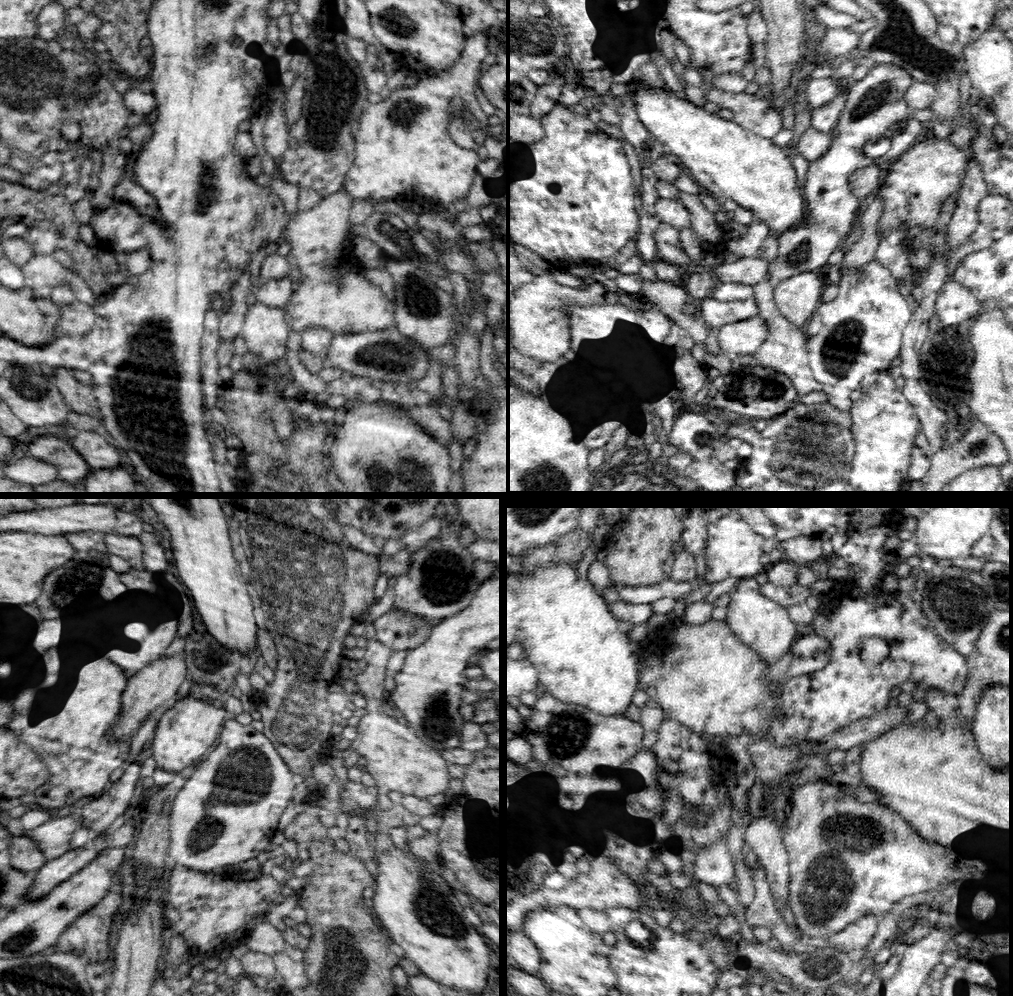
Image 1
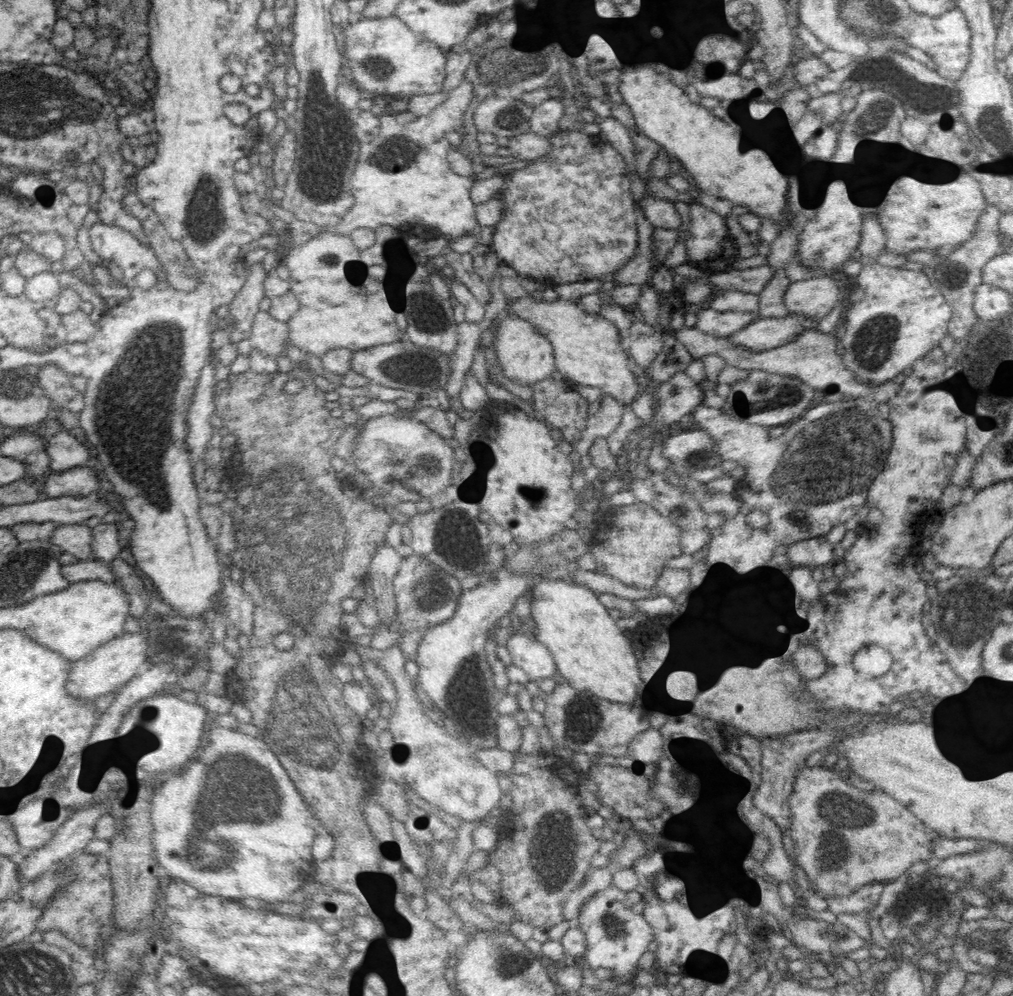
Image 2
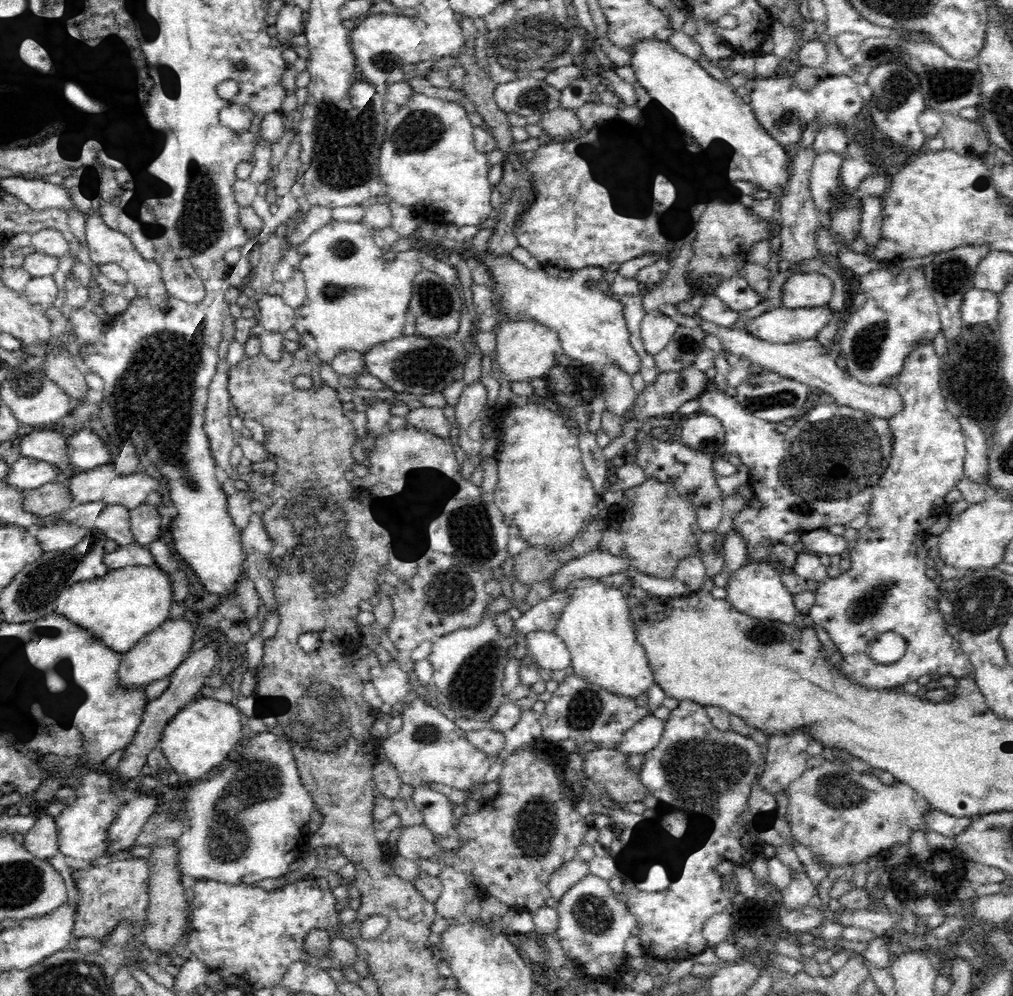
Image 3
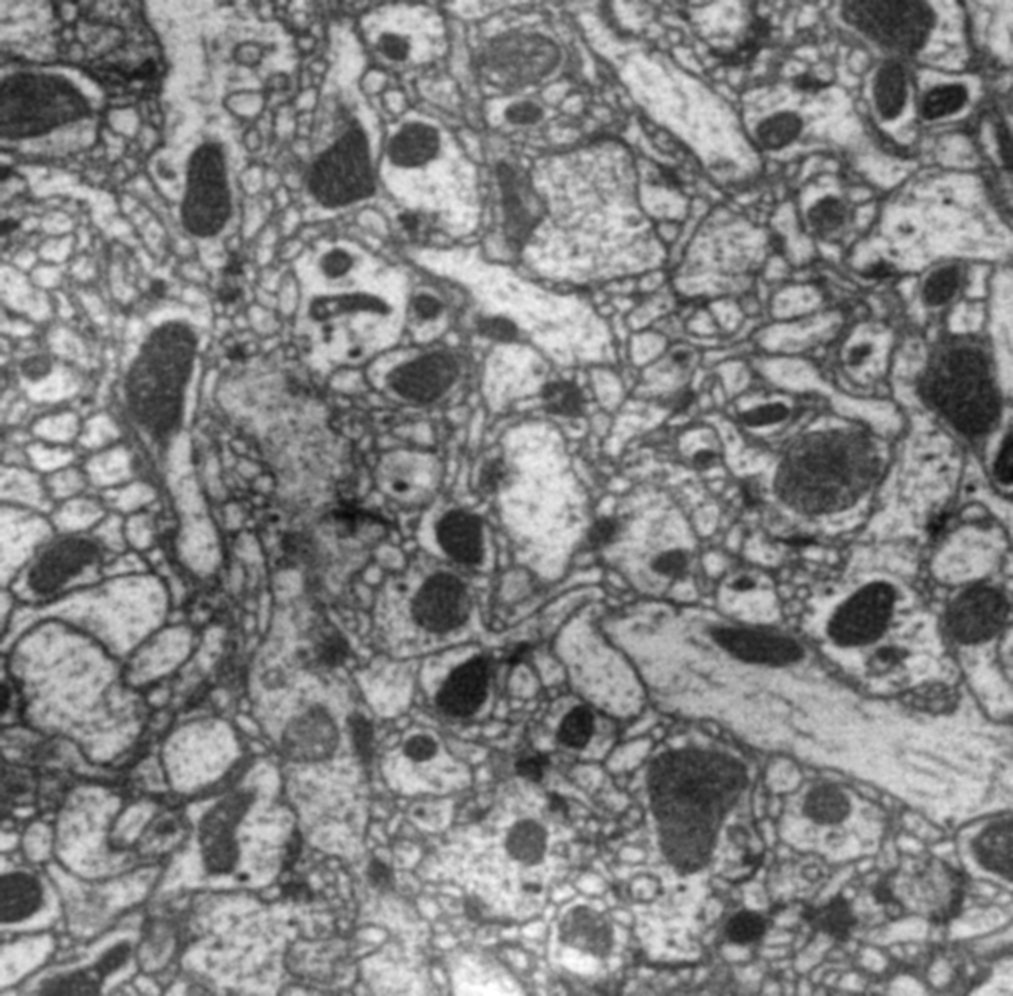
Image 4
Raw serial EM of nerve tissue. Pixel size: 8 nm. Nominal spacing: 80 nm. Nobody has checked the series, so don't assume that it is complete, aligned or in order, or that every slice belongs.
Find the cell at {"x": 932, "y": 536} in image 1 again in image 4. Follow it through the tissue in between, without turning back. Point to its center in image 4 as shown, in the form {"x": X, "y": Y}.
{"x": 973, "y": 552}

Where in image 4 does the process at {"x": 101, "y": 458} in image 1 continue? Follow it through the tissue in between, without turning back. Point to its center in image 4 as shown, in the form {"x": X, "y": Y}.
{"x": 98, "y": 432}

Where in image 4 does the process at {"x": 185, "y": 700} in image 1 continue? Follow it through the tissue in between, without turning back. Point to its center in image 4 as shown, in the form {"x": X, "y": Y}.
{"x": 197, "y": 755}

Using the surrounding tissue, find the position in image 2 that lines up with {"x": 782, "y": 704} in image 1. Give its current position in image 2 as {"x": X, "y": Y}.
{"x": 780, "y": 700}

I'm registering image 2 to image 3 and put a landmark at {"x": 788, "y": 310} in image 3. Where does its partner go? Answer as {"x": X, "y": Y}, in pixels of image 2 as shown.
{"x": 786, "y": 314}

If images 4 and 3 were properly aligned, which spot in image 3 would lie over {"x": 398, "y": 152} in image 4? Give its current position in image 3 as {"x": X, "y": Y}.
{"x": 406, "y": 139}

